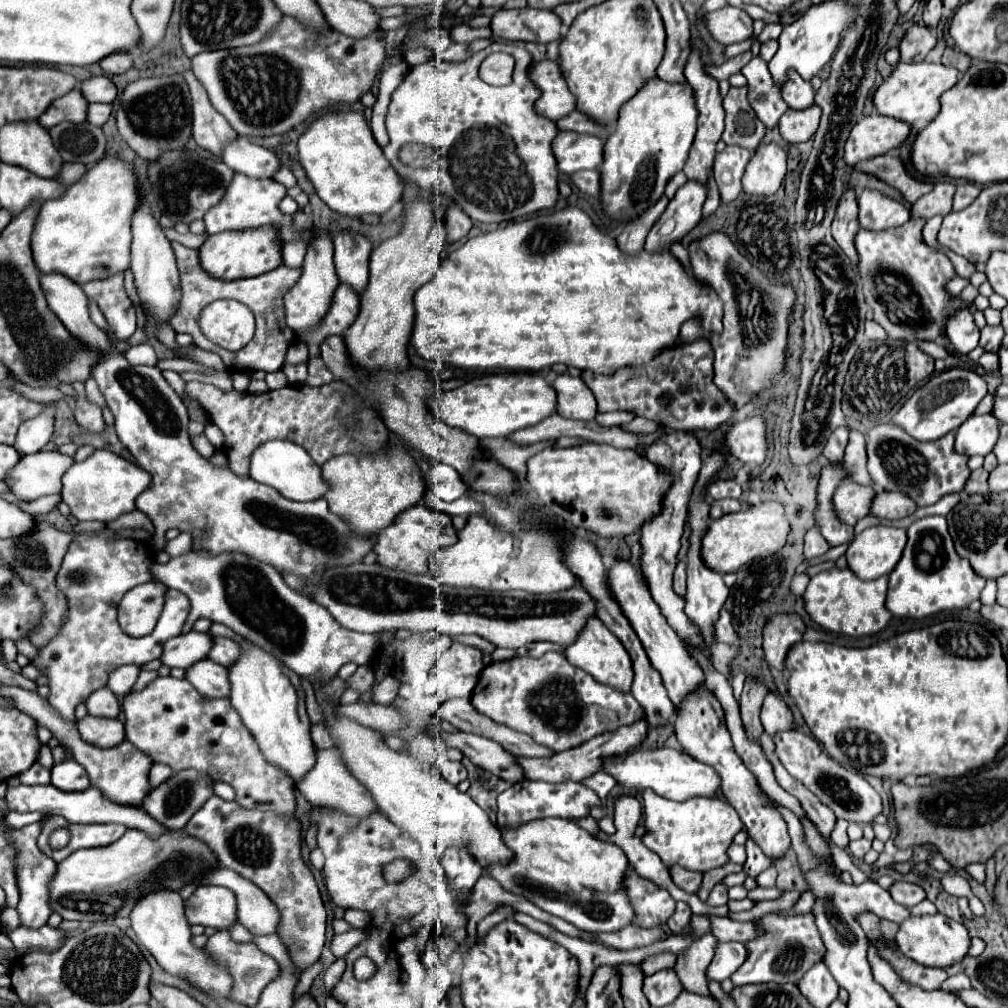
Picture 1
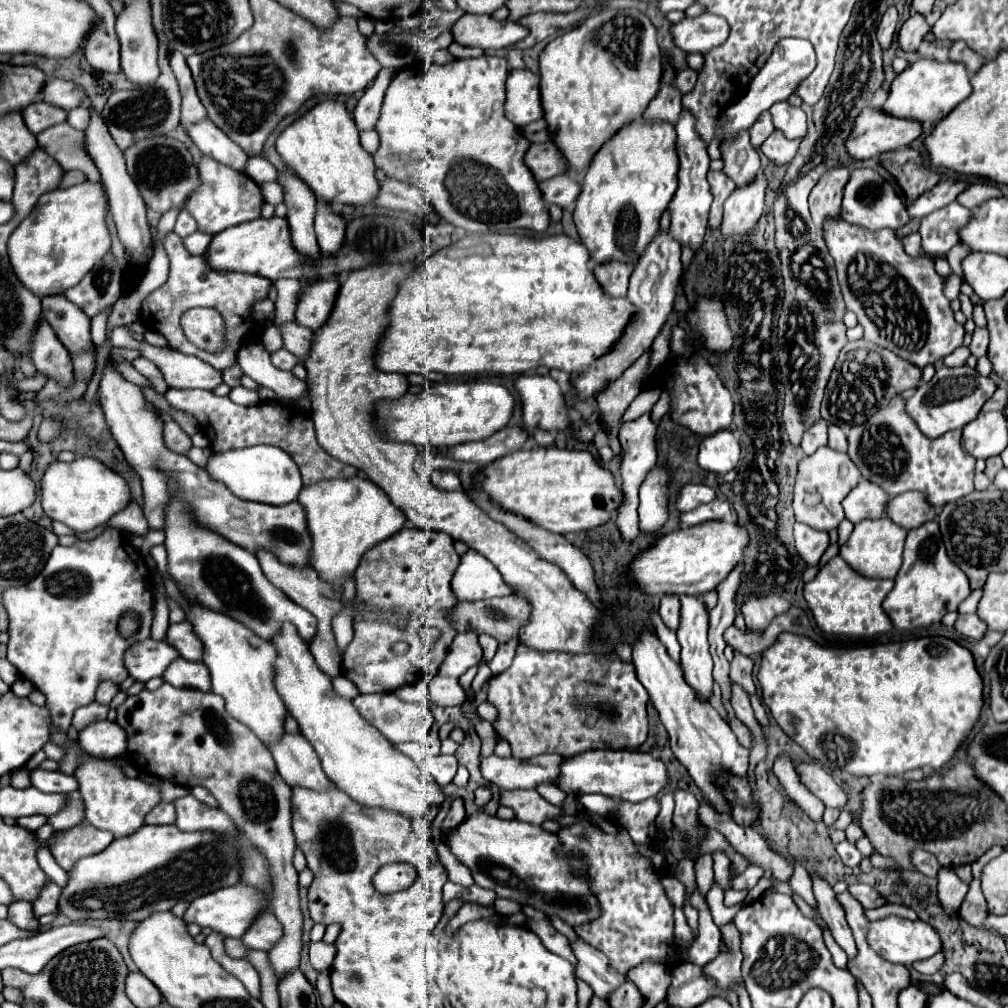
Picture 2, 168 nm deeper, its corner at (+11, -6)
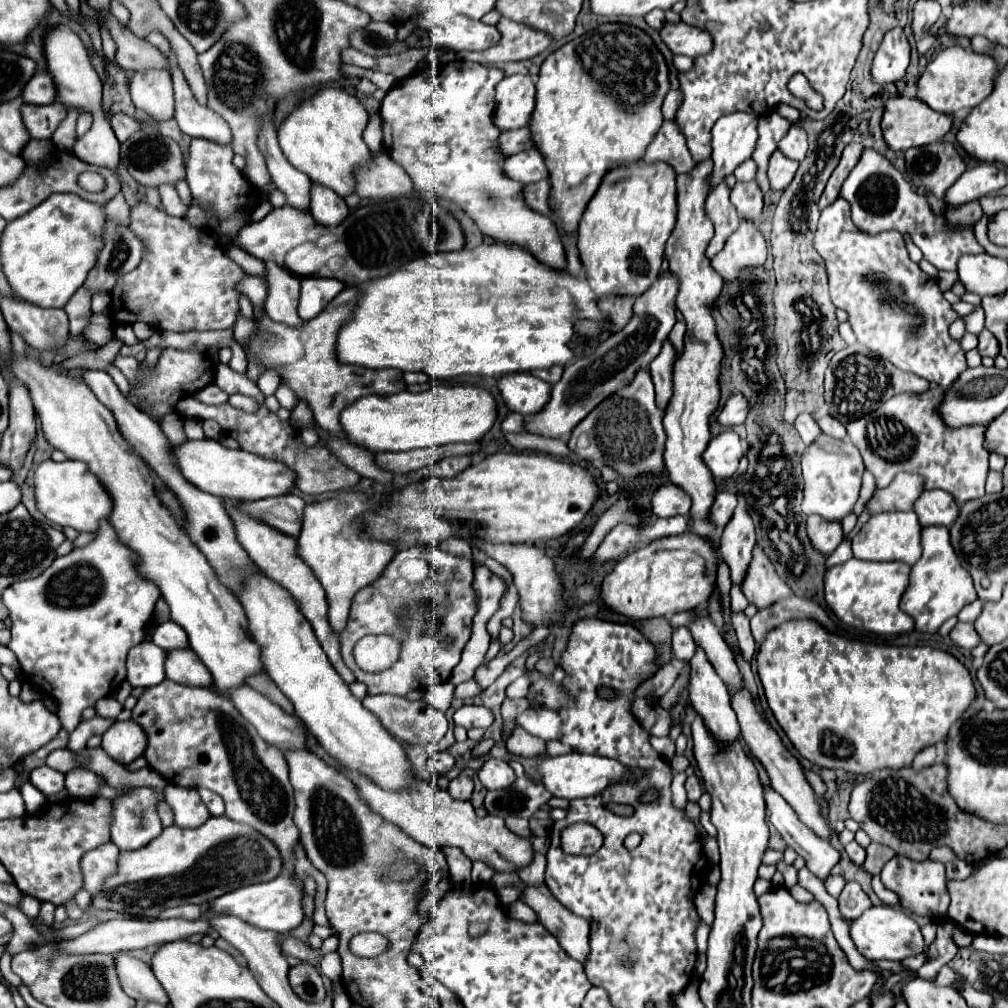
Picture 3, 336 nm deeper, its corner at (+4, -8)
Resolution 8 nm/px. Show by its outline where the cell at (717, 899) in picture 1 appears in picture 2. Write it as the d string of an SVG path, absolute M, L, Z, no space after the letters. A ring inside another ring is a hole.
M722 851L712 853L715 882L724 890L730 886L729 863L730 860Z

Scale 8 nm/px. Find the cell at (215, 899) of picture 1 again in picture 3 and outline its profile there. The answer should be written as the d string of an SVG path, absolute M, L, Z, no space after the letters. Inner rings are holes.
M287 873L275 877L273 881L257 883L255 887L235 889L227 895L221 895L211 905L213 905L215 913L235 915L235 917L241 917L243 921L251 923L253 927L271 929L271 931L279 931L279 933L289 933L291 929L299 927L301 921L305 919L305 913L303 913L303 883L301 883L301 879L297 879L293 875L287 875Z

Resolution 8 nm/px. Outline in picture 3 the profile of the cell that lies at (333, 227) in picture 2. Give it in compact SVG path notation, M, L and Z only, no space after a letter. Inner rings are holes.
M319 183L311 185L311 215L323 225L337 225L349 215L349 207L343 197L327 187L319 187Z

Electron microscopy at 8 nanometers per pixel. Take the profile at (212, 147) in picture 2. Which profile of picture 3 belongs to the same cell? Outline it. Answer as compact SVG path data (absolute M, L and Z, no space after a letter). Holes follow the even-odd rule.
M149 33L145 41L161 49L171 61L171 77L175 89L175 121L179 123L179 129L189 137L203 137L203 139L217 141L221 145L231 145L231 131L227 121L215 111L211 111L209 107L199 105L197 99L191 95L191 89L187 87L185 77L177 67L169 41L161 33Z

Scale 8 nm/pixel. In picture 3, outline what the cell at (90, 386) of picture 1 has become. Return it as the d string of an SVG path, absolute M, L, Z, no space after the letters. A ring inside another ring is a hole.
M79 287L63 309L69 315L71 335L81 337L83 329L89 323L89 317L91 317L91 293L85 291L85 287Z

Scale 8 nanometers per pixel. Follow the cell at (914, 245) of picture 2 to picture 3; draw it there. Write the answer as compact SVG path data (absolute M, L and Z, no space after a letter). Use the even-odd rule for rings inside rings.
M875 149L863 151L859 163L843 183L841 197L851 203L853 223L861 231L869 235L879 235L883 231L899 231L901 235L909 235L911 241L923 251L923 257L939 271L955 271L957 259L965 253L985 253L975 239L973 227L951 227L945 215L935 215L927 203L927 197L917 193L903 173Z

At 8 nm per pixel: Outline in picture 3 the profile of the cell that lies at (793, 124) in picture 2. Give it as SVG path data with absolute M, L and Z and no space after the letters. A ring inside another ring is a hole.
M791 125L789 133L781 139L777 149L787 159L793 159L793 161L801 163L805 159L805 153L807 153L807 133L805 133L805 129L801 129L797 125Z

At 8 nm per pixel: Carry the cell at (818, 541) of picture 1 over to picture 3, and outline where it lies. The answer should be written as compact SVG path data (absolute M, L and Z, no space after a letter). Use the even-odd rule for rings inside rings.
M809 515L807 533L813 547L825 555L831 555L837 549L837 545L843 541L841 521L827 523L825 519L819 519L819 515Z

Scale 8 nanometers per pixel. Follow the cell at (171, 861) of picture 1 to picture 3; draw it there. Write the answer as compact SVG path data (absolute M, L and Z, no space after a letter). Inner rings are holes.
M209 817L197 829L181 829L171 825L151 841L147 847L137 851L121 851L119 869L103 885L103 891L93 897L95 909L113 909L119 913L129 913L139 919L155 919L159 911L195 903L205 905L211 899L227 891L235 891L245 885L263 883L279 877L283 873L283 857L275 843L265 835L255 833L253 827L245 823L235 823L221 817Z

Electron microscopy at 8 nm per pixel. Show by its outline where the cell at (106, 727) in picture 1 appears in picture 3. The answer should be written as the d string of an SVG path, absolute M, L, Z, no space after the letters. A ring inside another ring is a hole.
M115 721L105 733L101 747L111 759L129 765L147 749L147 733L135 721Z

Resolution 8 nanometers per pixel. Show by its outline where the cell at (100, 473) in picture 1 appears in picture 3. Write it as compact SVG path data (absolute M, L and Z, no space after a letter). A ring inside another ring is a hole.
M47 459L39 463L33 475L35 481L35 505L37 509L51 521L61 527L73 527L77 531L97 531L99 519L105 519L109 511L113 509L111 497L99 483L99 479L87 469L87 463L83 461L61 461L55 463L53 459Z

